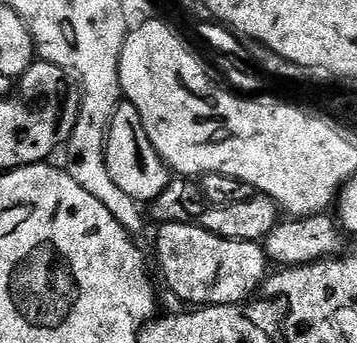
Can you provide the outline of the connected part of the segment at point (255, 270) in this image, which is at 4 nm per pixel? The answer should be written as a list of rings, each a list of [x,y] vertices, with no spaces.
[[[192,222],[190,224],[160,224],[157,231],[159,233],[155,236],[155,252],[159,255],[159,268],[163,271],[166,287],[173,290],[174,294],[177,294],[178,298],[183,300],[183,303],[187,306],[214,306],[216,304],[241,304],[248,298],[254,297],[255,291],[260,291],[261,285],[268,279],[269,261],[267,259],[266,251],[256,242],[241,242],[240,240],[230,240],[229,238],[221,238],[217,234],[213,234],[209,230],[199,227],[198,223]]]

